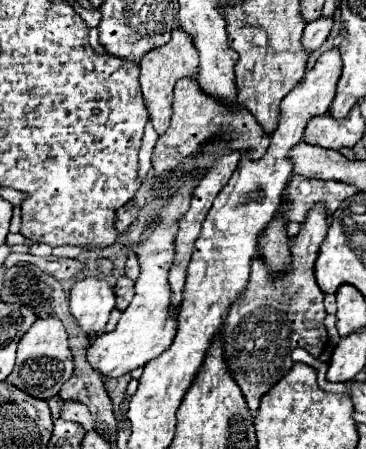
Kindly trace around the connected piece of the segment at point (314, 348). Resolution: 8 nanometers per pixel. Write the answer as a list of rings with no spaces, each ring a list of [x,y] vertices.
[[[322,204],[308,212],[308,220],[296,238],[290,238],[292,270],[284,276],[272,276],[260,258],[252,260],[252,272],[246,288],[228,310],[222,326],[222,340],[226,362],[250,410],[258,410],[260,398],[294,366],[290,352],[304,348],[310,356],[318,358],[328,340],[324,318],[324,292],[320,292],[314,276],[314,262],[320,244],[328,232],[328,216]]]

